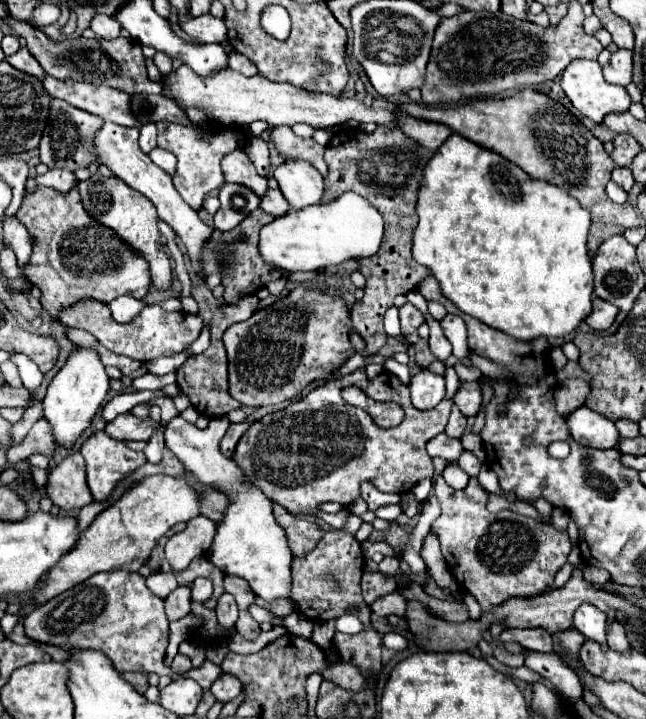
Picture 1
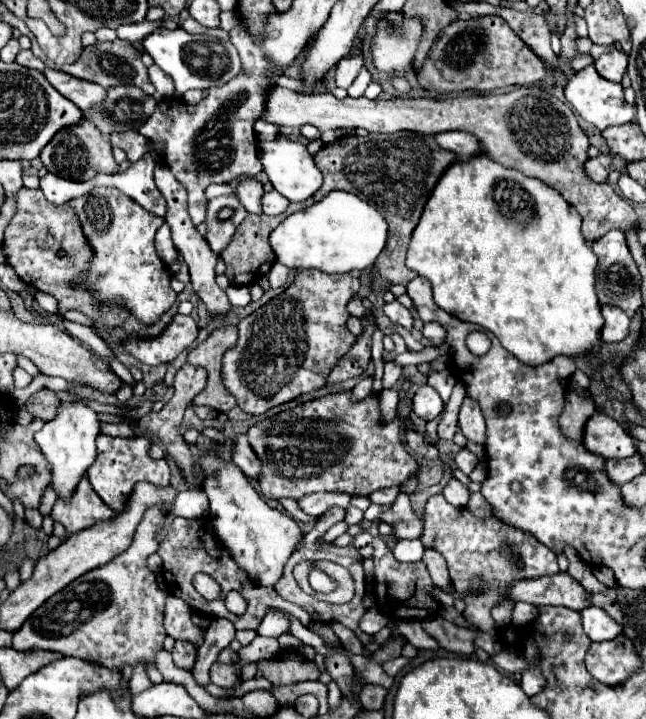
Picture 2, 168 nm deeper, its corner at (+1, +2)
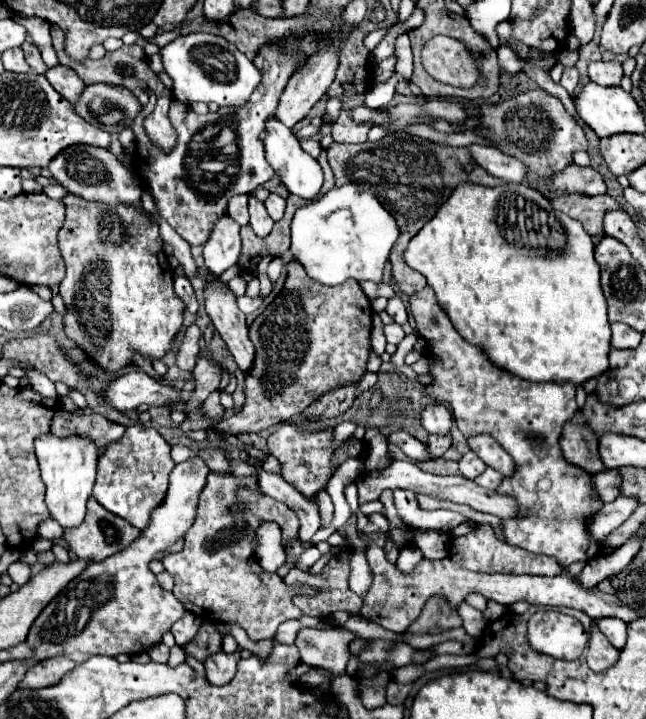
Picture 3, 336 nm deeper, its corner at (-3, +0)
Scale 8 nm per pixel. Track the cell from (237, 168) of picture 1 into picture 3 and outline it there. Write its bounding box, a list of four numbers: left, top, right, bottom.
[250,196,274,238]

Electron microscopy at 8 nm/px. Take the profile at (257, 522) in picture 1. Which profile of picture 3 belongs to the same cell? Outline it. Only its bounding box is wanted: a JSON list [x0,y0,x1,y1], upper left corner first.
[256,522,286,572]

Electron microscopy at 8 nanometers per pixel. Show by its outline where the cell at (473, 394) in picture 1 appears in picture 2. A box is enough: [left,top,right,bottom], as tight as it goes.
[458,396,486,446]

